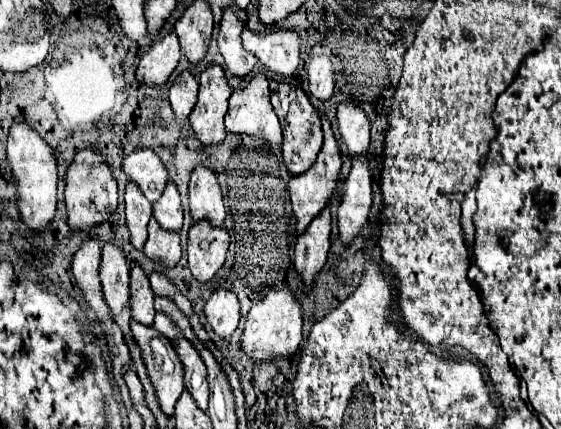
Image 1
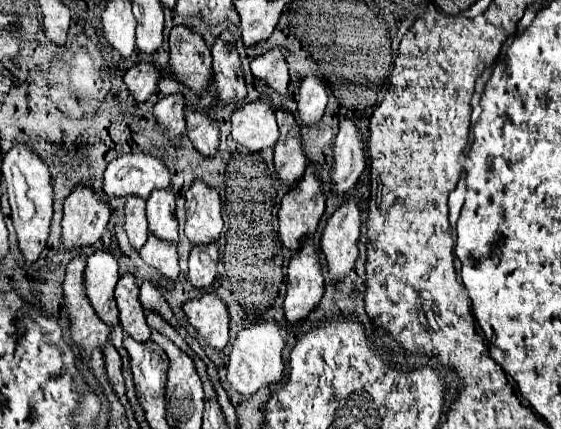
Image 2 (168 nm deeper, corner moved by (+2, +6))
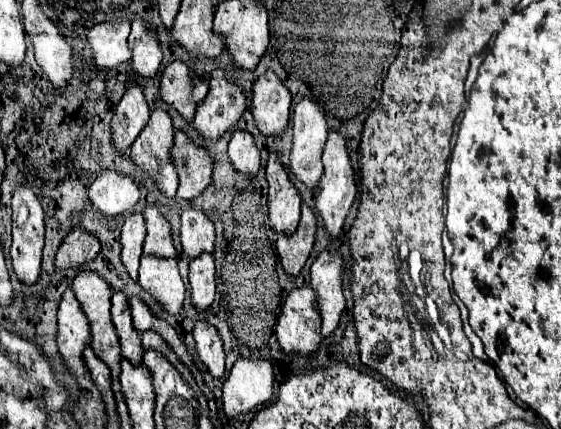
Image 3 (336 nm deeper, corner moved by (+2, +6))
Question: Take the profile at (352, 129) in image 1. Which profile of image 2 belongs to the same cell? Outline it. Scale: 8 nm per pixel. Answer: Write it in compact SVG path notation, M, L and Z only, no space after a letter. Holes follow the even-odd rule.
M342 118L334 142L334 166L332 166L332 180L336 184L336 192L340 194L350 192L364 168L366 156L360 130L350 118Z

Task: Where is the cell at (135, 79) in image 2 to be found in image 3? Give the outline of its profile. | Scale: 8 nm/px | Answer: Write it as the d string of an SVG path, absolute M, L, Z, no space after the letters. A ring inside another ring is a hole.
M130 84L122 100L118 102L112 118L112 142L120 156L130 152L130 146L140 134L140 130L146 126L148 116L150 116L150 108L144 100L140 86Z

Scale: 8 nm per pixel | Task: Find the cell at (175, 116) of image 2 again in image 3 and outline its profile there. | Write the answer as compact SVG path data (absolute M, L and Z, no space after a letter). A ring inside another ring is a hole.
M154 110L150 114L146 128L138 134L130 150L132 162L140 166L142 172L148 178L152 178L158 190L168 198L176 196L178 186L174 164L170 164L172 142L174 142L174 128L170 116L164 110Z

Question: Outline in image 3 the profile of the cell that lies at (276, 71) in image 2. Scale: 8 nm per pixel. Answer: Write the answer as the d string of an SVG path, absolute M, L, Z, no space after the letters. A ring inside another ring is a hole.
M268 70L254 82L252 88L252 116L264 136L282 134L288 126L292 96L280 78Z

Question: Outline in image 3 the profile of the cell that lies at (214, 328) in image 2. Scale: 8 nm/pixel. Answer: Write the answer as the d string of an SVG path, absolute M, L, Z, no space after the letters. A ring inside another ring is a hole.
M196 322L194 340L196 340L198 356L206 366L206 370L214 378L220 378L224 374L224 350L222 350L222 340L216 328L212 328L206 322Z

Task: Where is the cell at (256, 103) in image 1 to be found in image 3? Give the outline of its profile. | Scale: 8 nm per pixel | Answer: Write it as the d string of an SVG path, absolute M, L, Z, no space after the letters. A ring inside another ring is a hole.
M236 130L228 144L228 158L236 172L252 178L260 170L260 150L248 132Z

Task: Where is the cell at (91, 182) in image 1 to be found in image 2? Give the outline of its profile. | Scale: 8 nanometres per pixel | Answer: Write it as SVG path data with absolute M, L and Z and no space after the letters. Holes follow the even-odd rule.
M78 184L64 202L62 218L62 248L80 248L100 240L106 224L110 220L110 204L106 196L96 196L96 192Z

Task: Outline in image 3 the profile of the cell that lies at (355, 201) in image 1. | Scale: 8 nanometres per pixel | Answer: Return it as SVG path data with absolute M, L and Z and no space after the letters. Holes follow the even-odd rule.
M324 250L310 268L310 286L316 294L324 338L332 336L338 328L340 316L346 308L342 296L342 272L342 258L328 250Z

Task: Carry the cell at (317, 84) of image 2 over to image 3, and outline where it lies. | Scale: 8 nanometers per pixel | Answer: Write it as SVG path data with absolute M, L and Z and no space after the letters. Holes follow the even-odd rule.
M310 98L298 102L292 112L292 130L294 144L290 152L290 170L306 188L314 190L324 172L322 150L328 136L322 108Z

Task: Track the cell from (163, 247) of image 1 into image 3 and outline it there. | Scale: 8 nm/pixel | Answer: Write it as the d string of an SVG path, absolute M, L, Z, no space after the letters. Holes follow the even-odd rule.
M142 256L140 260L140 286L150 292L156 304L168 314L178 314L184 300L184 284L178 274L178 264L174 258L158 260L152 256Z

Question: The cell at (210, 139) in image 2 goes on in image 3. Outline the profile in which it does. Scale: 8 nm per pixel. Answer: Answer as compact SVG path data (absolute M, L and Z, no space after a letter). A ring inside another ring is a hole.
M176 132L174 146L170 150L178 174L178 194L176 200L198 198L212 180L212 158L204 148L196 146L184 132Z

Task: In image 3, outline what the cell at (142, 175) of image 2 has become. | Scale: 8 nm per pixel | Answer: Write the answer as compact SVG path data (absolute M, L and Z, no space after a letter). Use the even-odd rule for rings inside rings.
M106 170L92 182L88 198L94 210L104 214L106 218L116 218L124 212L134 210L140 198L140 190L132 182L132 178Z

